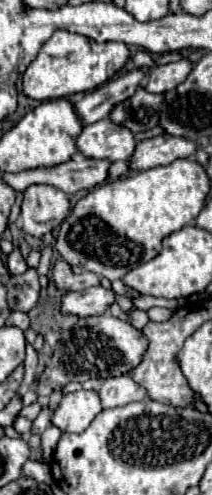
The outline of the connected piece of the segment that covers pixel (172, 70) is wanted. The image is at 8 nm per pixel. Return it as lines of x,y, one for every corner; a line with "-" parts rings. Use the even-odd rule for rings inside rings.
187,59
155,67
145,81
145,91
149,93
173,91
177,85
181,85
187,79
189,71
191,71
191,63

